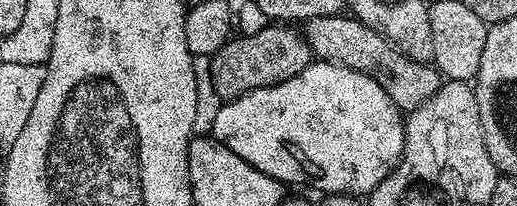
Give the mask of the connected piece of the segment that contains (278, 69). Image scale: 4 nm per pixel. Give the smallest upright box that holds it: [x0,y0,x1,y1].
[212,23,313,101]

